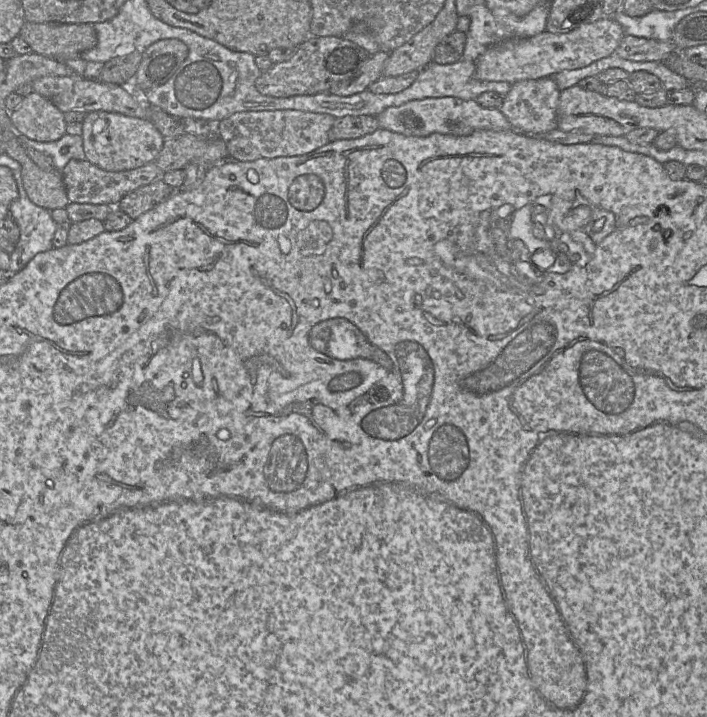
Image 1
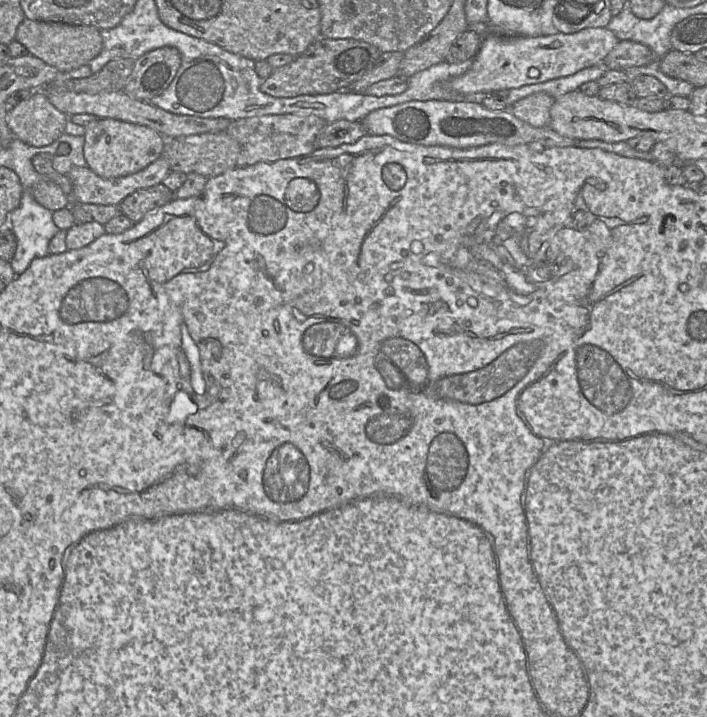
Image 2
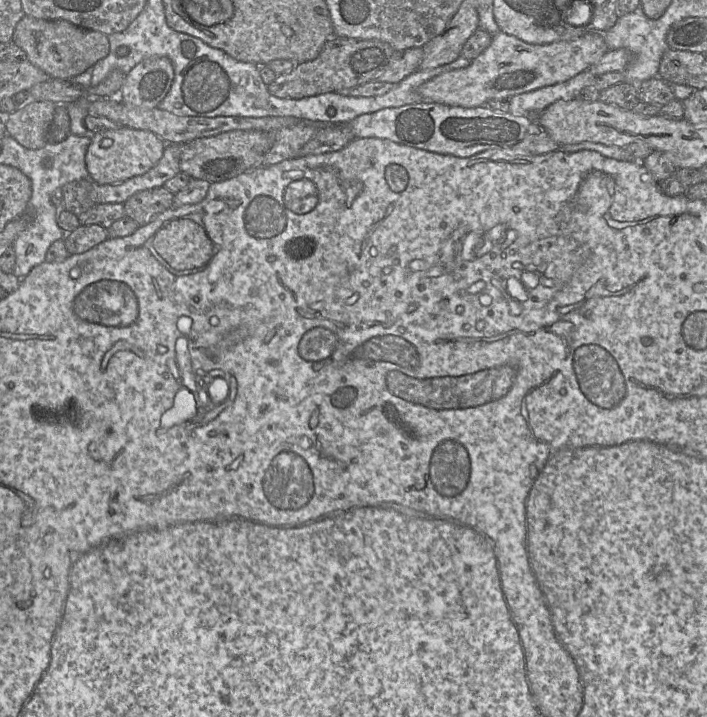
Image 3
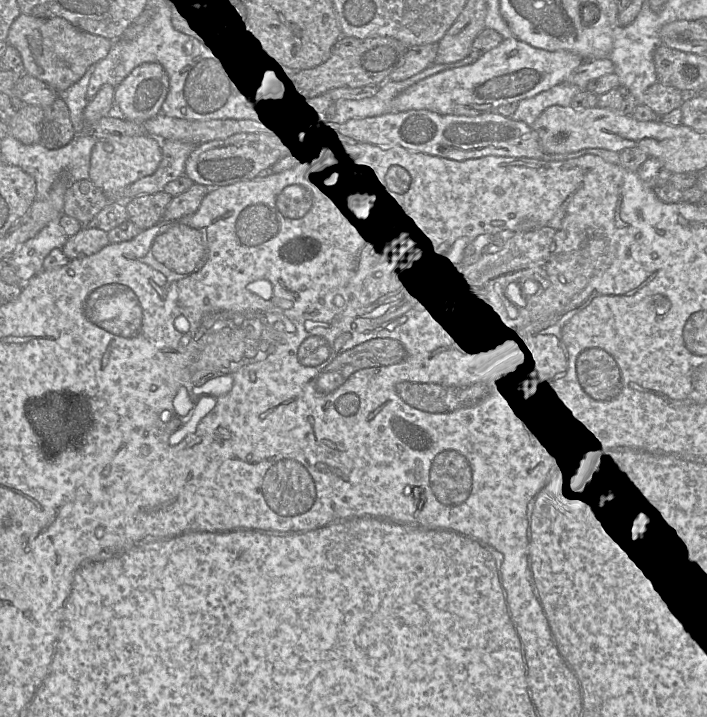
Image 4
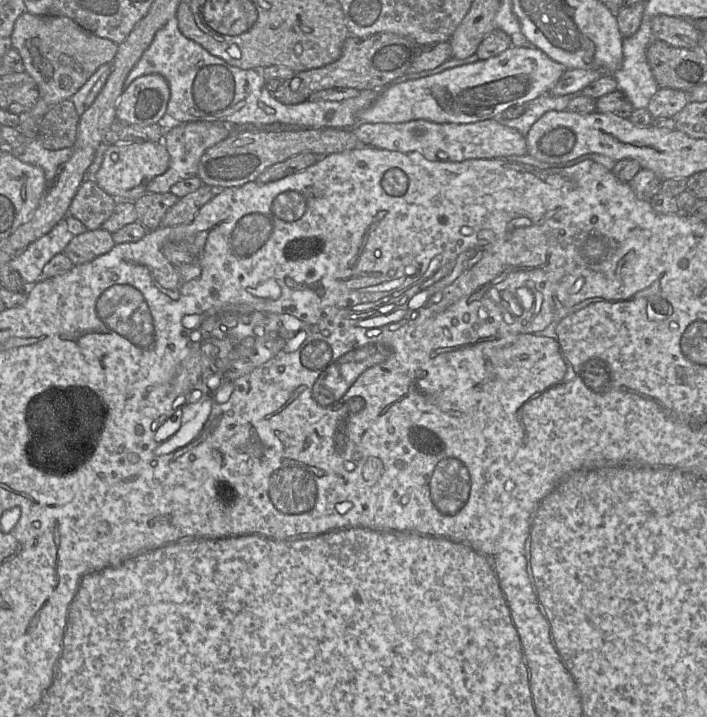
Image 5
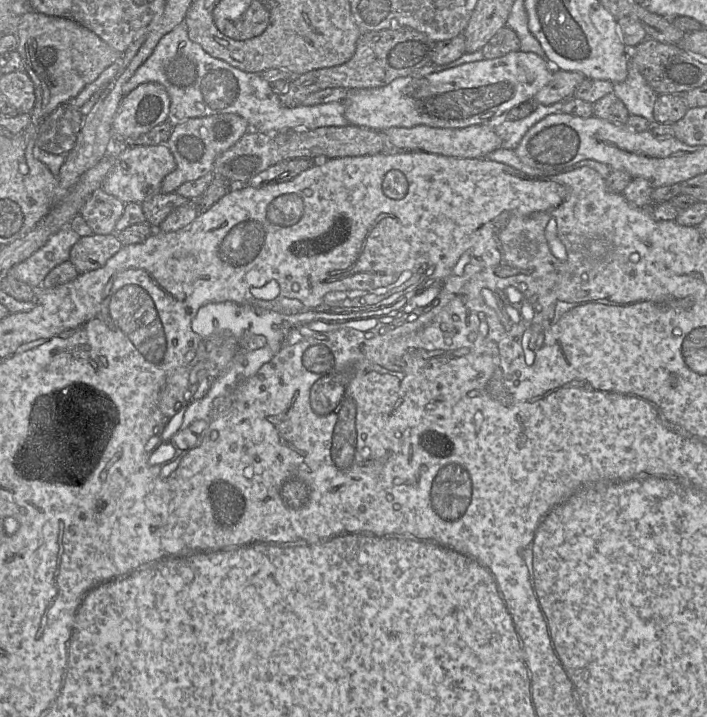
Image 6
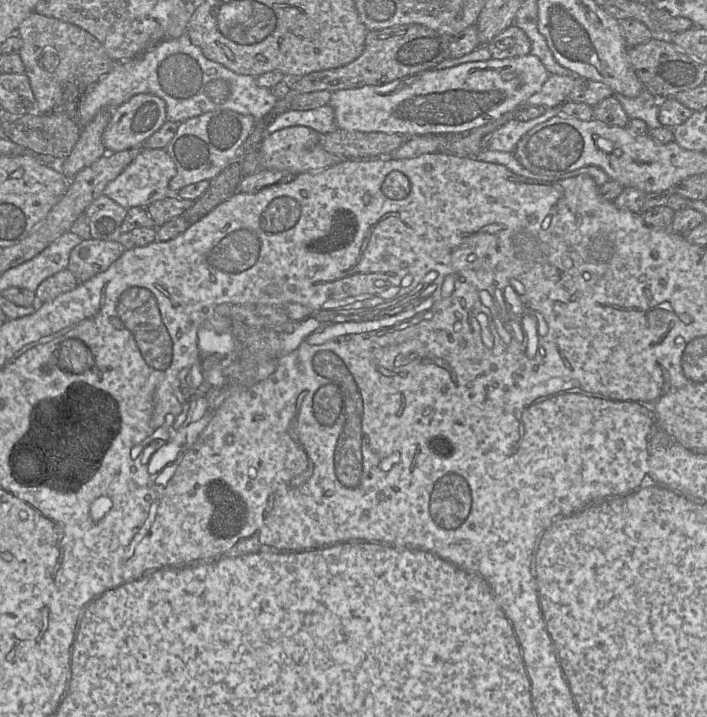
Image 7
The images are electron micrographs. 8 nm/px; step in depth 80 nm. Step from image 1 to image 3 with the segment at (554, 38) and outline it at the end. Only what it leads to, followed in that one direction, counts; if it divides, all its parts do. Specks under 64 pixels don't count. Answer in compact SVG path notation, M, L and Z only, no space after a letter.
M499 32L492 35L490 46L466 68L442 73L418 88L422 102L474 108L491 100L511 97L551 86L586 71L608 51L601 32L589 32L576 39L549 44L528 44L515 36Z

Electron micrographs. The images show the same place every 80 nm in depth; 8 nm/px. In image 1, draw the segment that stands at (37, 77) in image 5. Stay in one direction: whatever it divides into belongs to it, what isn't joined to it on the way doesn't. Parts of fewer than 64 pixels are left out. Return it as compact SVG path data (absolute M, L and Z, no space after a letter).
M25 22L19 33L33 52L66 61L97 45L97 33L92 23Z

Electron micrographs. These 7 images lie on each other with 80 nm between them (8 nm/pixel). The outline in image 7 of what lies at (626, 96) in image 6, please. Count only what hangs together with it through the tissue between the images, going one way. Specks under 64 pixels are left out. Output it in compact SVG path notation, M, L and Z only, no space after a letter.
M643 90L634 98L616 93L614 93L614 96L621 103L629 119L641 119L647 124L648 129L662 126L658 120L660 100L647 90Z

